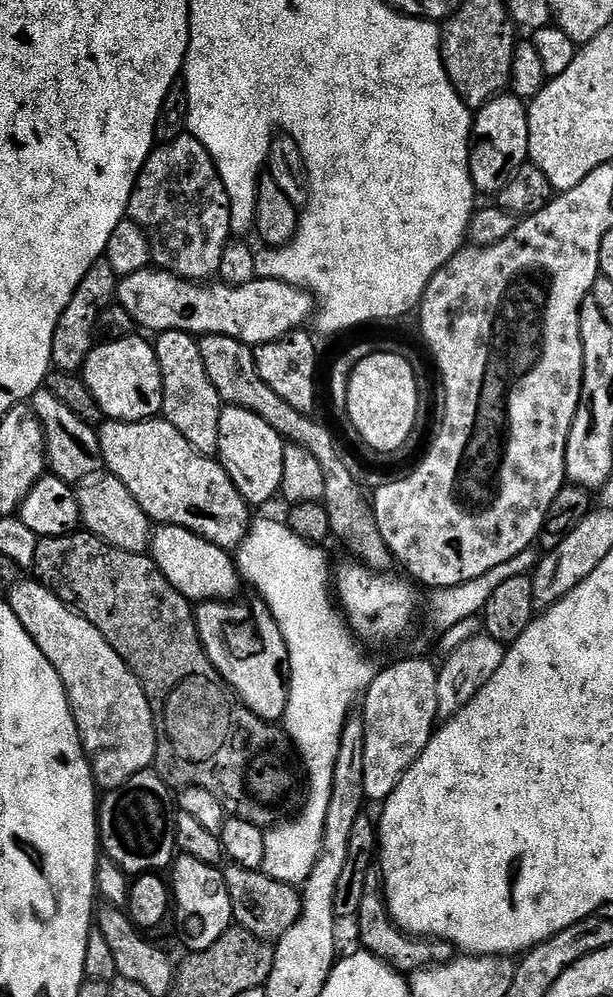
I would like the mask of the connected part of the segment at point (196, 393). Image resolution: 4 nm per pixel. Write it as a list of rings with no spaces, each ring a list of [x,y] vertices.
[[[161,332],[155,337],[154,347],[158,366],[162,374],[162,416],[190,442],[190,446],[196,452],[201,452],[204,456],[215,457],[218,453],[218,424],[222,411],[222,401],[218,390],[214,390],[214,382],[210,382],[210,374],[206,374],[206,366],[202,362],[200,345],[197,337],[191,336],[189,332]]]

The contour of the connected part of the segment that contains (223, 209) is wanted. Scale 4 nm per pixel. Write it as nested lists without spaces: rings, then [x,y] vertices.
[[[190,134],[183,135],[169,144],[161,143],[153,147],[130,194],[126,216],[148,235],[152,247],[152,264],[155,267],[165,272],[173,272],[183,280],[208,282],[219,273],[222,254],[233,235],[230,198],[206,146],[202,146],[202,142],[198,142]]]

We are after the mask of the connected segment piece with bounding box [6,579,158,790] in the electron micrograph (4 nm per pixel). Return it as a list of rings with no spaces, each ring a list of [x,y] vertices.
[[[35,579],[27,580],[15,584],[10,589],[6,596],[8,604],[14,610],[14,614],[18,614],[18,622],[22,622],[26,634],[34,638],[38,650],[46,654],[50,666],[58,670],[58,678],[62,678],[62,686],[72,707],[84,755],[88,757],[88,764],[92,768],[92,777],[101,789],[120,788],[138,773],[149,771],[156,760],[158,720],[157,717],[156,720],[152,717],[153,701],[144,691],[138,677],[126,666],[126,662],[122,662],[122,658],[112,649],[110,642],[106,642],[102,634],[98,634],[96,627],[85,616],[72,611],[49,588]]]

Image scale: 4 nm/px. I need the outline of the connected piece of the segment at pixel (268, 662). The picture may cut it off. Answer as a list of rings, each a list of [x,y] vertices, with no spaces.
[[[259,598],[235,602],[200,602],[195,605],[196,629],[200,632],[200,640],[204,643],[210,662],[218,670],[218,674],[228,683],[228,687],[239,696],[247,708],[255,716],[261,716],[269,722],[280,722],[284,719],[284,711],[288,705],[288,651],[282,638],[282,630],[278,630],[278,622],[270,614],[268,605]]]

